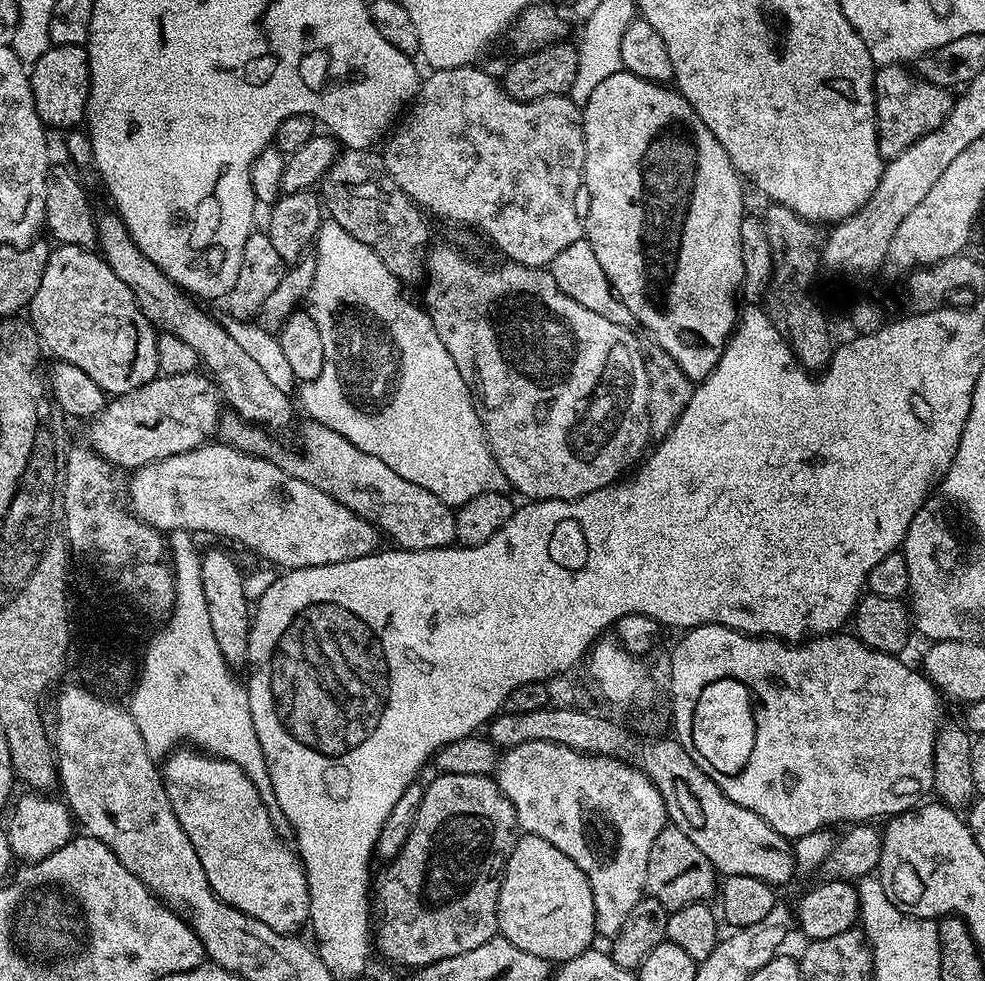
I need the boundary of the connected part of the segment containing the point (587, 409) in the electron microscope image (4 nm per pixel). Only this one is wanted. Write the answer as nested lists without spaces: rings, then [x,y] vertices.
[[[433,247],[426,257],[422,304],[434,330],[438,330],[438,338],[442,338],[442,346],[450,350],[450,358],[454,358],[458,374],[462,374],[466,386],[472,391],[472,401],[476,403],[476,417],[480,420],[481,429],[488,436],[489,453],[496,459],[496,467],[503,474],[505,481],[509,485],[513,484],[529,501],[577,500],[579,496],[585,496],[608,484],[616,483],[645,455],[649,447],[648,440],[650,441],[652,431],[648,417],[648,375],[640,353],[640,345],[637,337],[635,335],[632,337],[634,334],[632,328],[623,328],[615,322],[609,322],[599,314],[586,310],[586,306],[574,302],[574,298],[562,294],[562,290],[558,290],[558,282],[554,282],[548,268],[502,263],[504,264],[498,265],[497,268],[483,268],[482,265],[475,264],[470,257],[463,256],[456,248]]]

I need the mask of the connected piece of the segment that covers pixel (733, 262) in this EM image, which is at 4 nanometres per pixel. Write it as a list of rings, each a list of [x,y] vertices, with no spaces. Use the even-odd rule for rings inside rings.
[[[626,71],[610,74],[592,93],[590,102],[582,105],[584,114],[584,183],[582,185],[588,196],[588,216],[583,217],[586,238],[590,246],[594,246],[594,254],[598,254],[598,262],[602,270],[606,270],[606,278],[610,278],[612,289],[626,302],[630,314],[636,316],[636,324],[644,327],[643,331],[682,366],[682,370],[693,382],[708,377],[718,366],[718,358],[722,358],[722,350],[727,346],[728,339],[738,323],[738,303],[736,292],[741,291],[744,283],[742,270],[742,218],[746,215],[744,208],[744,188],[742,177],[736,171],[726,150],[722,150],[722,142],[710,134],[706,122],[698,118],[698,114],[686,102],[686,98],[676,91],[675,87],[656,84],[652,80],[643,80]]]

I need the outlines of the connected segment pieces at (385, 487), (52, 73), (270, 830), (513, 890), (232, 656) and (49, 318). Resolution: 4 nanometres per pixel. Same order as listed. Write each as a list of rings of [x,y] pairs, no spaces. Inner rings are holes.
[[[235,414],[221,415],[218,436],[232,447],[251,456],[273,460],[288,475],[302,482],[310,482],[310,486],[318,486],[318,490],[330,494],[342,502],[342,506],[379,528],[387,539],[389,536],[396,543],[393,545],[397,549],[434,550],[447,548],[456,540],[456,513],[449,504],[430,494],[430,490],[414,486],[414,482],[406,482],[406,478],[402,478],[402,474],[394,474],[394,470],[390,470],[382,458],[374,458],[374,454],[358,450],[358,446],[342,438],[342,434],[315,422],[305,425],[304,433],[300,436],[300,444],[304,447],[301,456],[283,452],[268,437],[271,435],[265,429],[249,424]]]
[[[83,44],[78,46],[50,47],[42,58],[31,65],[32,93],[38,118],[49,129],[64,128],[72,130],[85,123],[88,114],[88,95],[90,94],[90,62],[88,50]]]
[[[181,746],[169,752],[162,764],[162,775],[170,806],[182,830],[186,830],[202,862],[202,870],[206,870],[208,885],[216,891],[216,895],[230,906],[242,910],[242,914],[250,914],[258,918],[258,922],[266,922],[270,930],[299,933],[299,928],[309,923],[310,910],[310,890],[304,865],[299,855],[291,847],[288,849],[276,833],[262,798],[258,798],[258,790],[254,790],[254,782],[250,782],[250,778],[246,778],[244,771],[234,762],[210,756],[192,746]]]
[[[527,834],[516,841],[506,862],[498,894],[498,932],[518,950],[538,954],[549,962],[563,962],[593,947],[597,939],[594,894],[586,874],[546,838]]]
[[[212,548],[208,553],[205,551],[201,555],[200,569],[202,570],[202,590],[206,590],[206,610],[210,610],[210,626],[214,630],[214,639],[218,642],[218,650],[222,652],[222,658],[228,663],[229,668],[243,669],[248,659],[248,643],[252,629],[250,600],[248,604],[248,592],[244,589],[244,576],[240,573],[235,558],[220,548]]]
[[[69,244],[53,247],[48,253],[46,274],[42,274],[42,286],[38,286],[38,294],[34,294],[26,312],[41,345],[47,351],[49,348],[57,361],[78,366],[104,393],[113,397],[121,396],[123,392],[146,386],[146,382],[155,380],[160,372],[156,329],[146,314],[142,314],[134,294],[130,294],[130,286],[126,286],[126,282],[122,282],[122,278],[110,270],[99,251]]]

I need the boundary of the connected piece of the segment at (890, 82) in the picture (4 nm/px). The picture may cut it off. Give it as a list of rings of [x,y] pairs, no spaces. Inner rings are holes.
[[[894,63],[876,68],[876,133],[880,154],[885,158],[902,154],[902,150],[918,142],[918,138],[938,130],[938,126],[942,126],[942,122],[950,114],[954,103],[949,89],[934,86],[915,71],[907,72],[900,67],[899,63]]]

